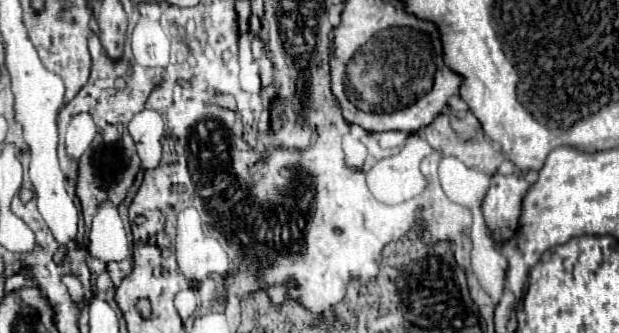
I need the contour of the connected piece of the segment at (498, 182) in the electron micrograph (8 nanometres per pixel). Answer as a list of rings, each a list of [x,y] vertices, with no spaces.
[[[499,171],[491,175],[491,187],[483,201],[483,215],[495,239],[509,239],[515,233],[521,199],[527,189],[529,183],[523,175],[501,175]]]

